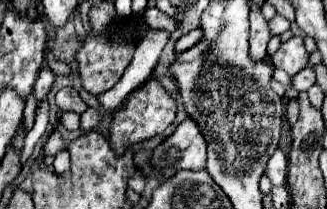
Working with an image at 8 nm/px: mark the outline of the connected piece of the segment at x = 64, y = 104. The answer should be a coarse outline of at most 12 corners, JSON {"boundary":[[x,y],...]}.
{"boundary":[[73,87],[55,95],[61,111],[85,113],[87,105]]}

